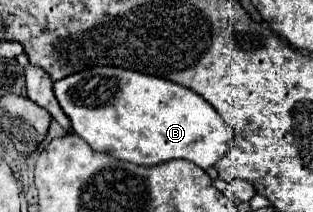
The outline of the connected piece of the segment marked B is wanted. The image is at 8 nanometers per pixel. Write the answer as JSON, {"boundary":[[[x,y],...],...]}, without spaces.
{"boundary":[[[114,66],[88,68],[54,82],[54,94],[64,114],[70,118],[74,132],[82,140],[86,140],[92,150],[110,154],[118,160],[138,166],[156,166],[174,158],[182,158],[208,170],[228,152],[232,144],[230,128],[224,124],[222,116],[218,116],[218,112],[206,100],[202,100],[202,96],[190,92],[190,88],[186,86],[168,82],[164,78],[138,74],[134,70],[122,70]]]}

